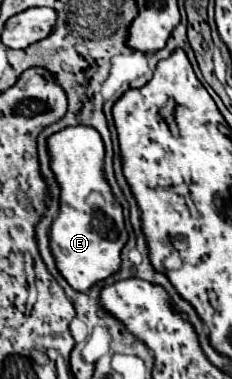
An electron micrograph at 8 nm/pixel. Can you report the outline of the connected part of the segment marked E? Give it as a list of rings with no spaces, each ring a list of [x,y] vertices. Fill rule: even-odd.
[[[76,125],[76,127],[66,127],[60,133],[54,133],[48,139],[48,149],[50,149],[50,159],[52,159],[52,171],[62,187],[62,197],[60,197],[60,215],[54,219],[52,229],[50,229],[50,247],[56,259],[56,267],[62,273],[62,277],[70,283],[72,289],[86,293],[90,291],[96,283],[108,279],[116,271],[120,271],[120,253],[122,247],[128,243],[128,231],[124,225],[124,215],[122,215],[122,205],[114,197],[106,177],[104,177],[104,143],[102,137],[96,129],[86,127],[86,125]],[[92,193],[98,193],[102,197],[102,203],[98,205],[98,211],[94,213],[94,203],[90,201]]]

